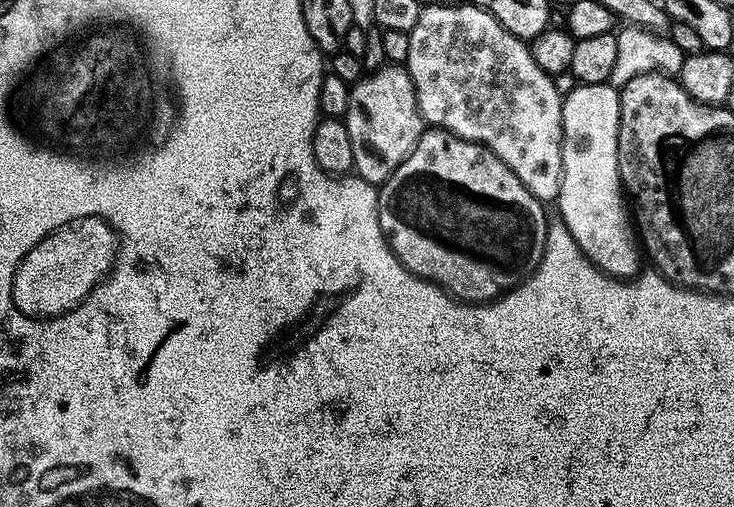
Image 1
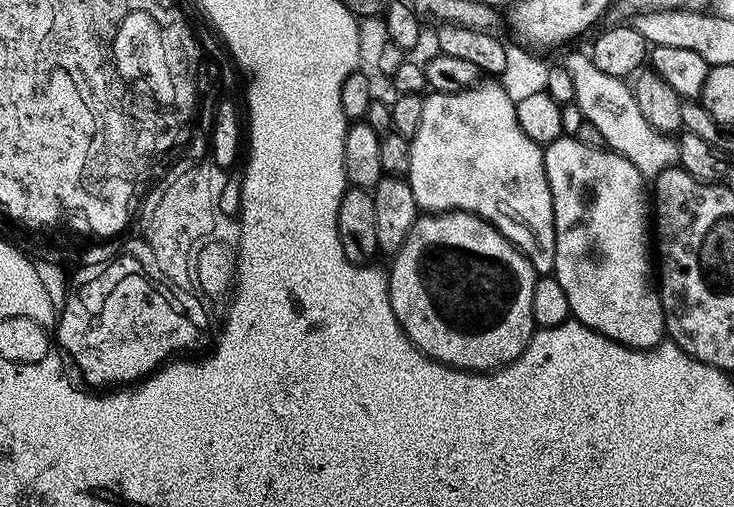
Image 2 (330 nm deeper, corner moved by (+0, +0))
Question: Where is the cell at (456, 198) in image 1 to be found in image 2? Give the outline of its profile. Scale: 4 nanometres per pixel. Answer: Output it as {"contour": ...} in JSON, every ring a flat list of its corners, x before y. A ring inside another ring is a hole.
{"contour":[[438,212,417,215,414,226,410,226,410,234,406,234,406,242,402,242,400,251,395,253,391,260,392,272,389,271,387,277,390,306,394,310,394,318,398,318,400,329,404,331,408,341,417,350,427,354,431,360,436,360,439,364,449,364,452,368,463,368,474,372,491,372,504,367,506,364,513,364,524,353,533,332,538,327,538,321,536,321,536,280,538,280,538,273,523,252,516,245,511,244,493,224,489,224,488,221,472,212]]}

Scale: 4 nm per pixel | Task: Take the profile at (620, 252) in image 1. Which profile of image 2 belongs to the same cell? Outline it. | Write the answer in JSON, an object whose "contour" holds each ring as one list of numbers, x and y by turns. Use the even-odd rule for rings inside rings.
{"contour":[[561,134,554,142,550,142,544,148,544,169,546,178,550,186,552,195,552,209,556,215,556,266,554,277,560,283,560,288,564,291,564,300,568,303,568,308,574,319,579,324,585,324,590,330,600,332,606,338,616,340,627,348,655,348,657,344,665,339,664,331,664,308,660,304,660,293,654,283,654,260,648,257,650,252,650,196,644,193,646,178,630,163,625,156,609,150,607,147,595,148,584,145,576,139,575,135]]}

